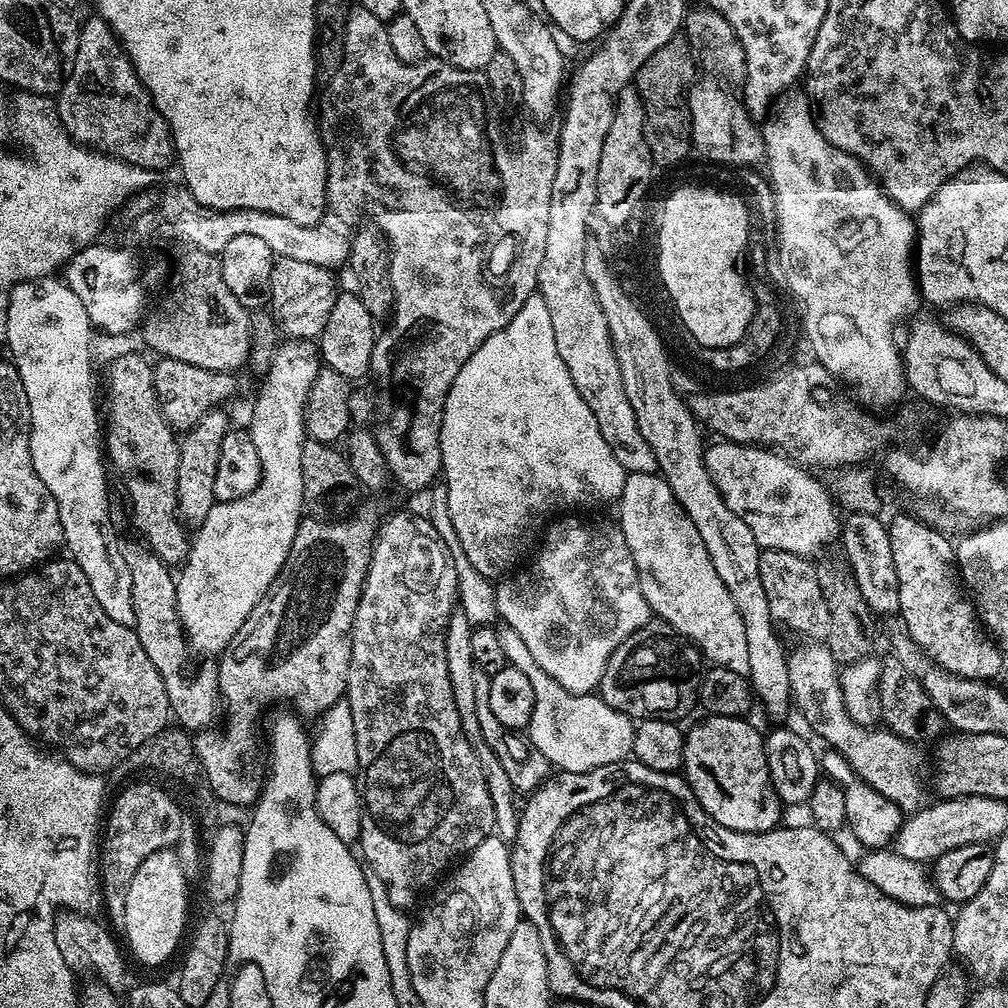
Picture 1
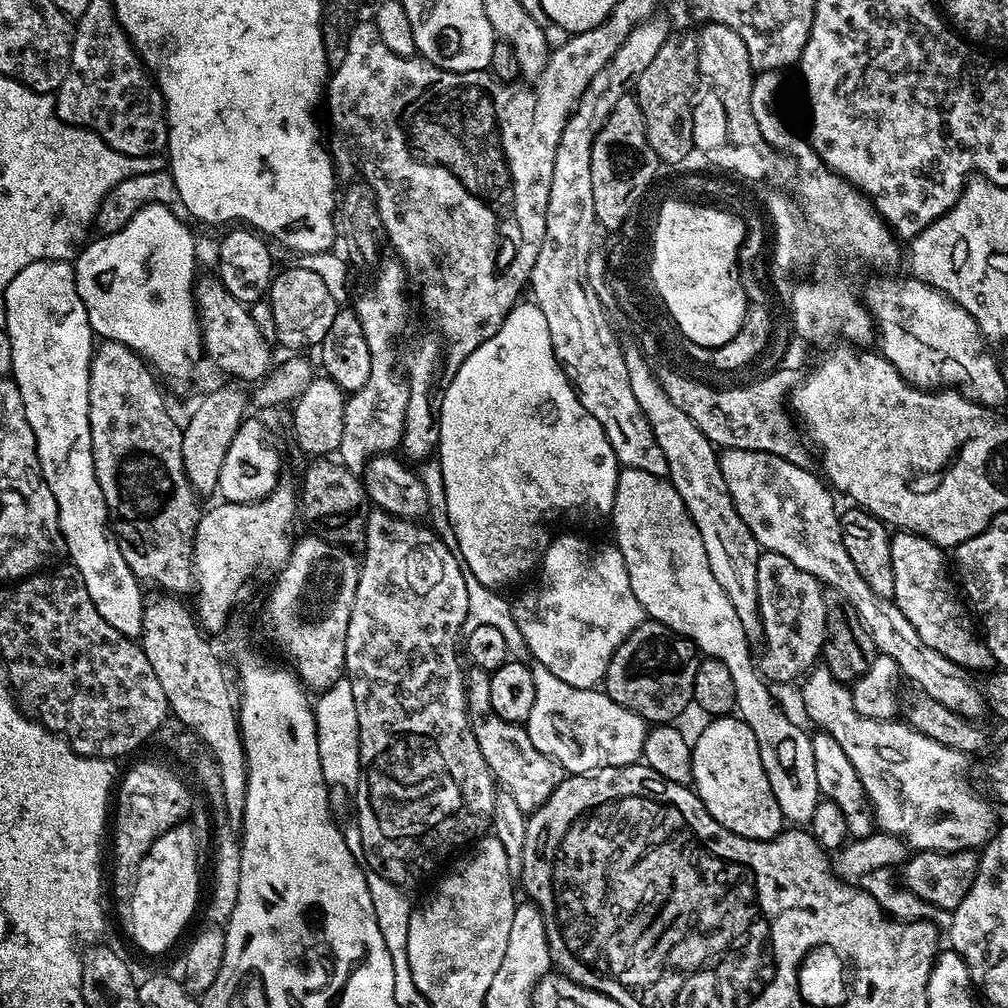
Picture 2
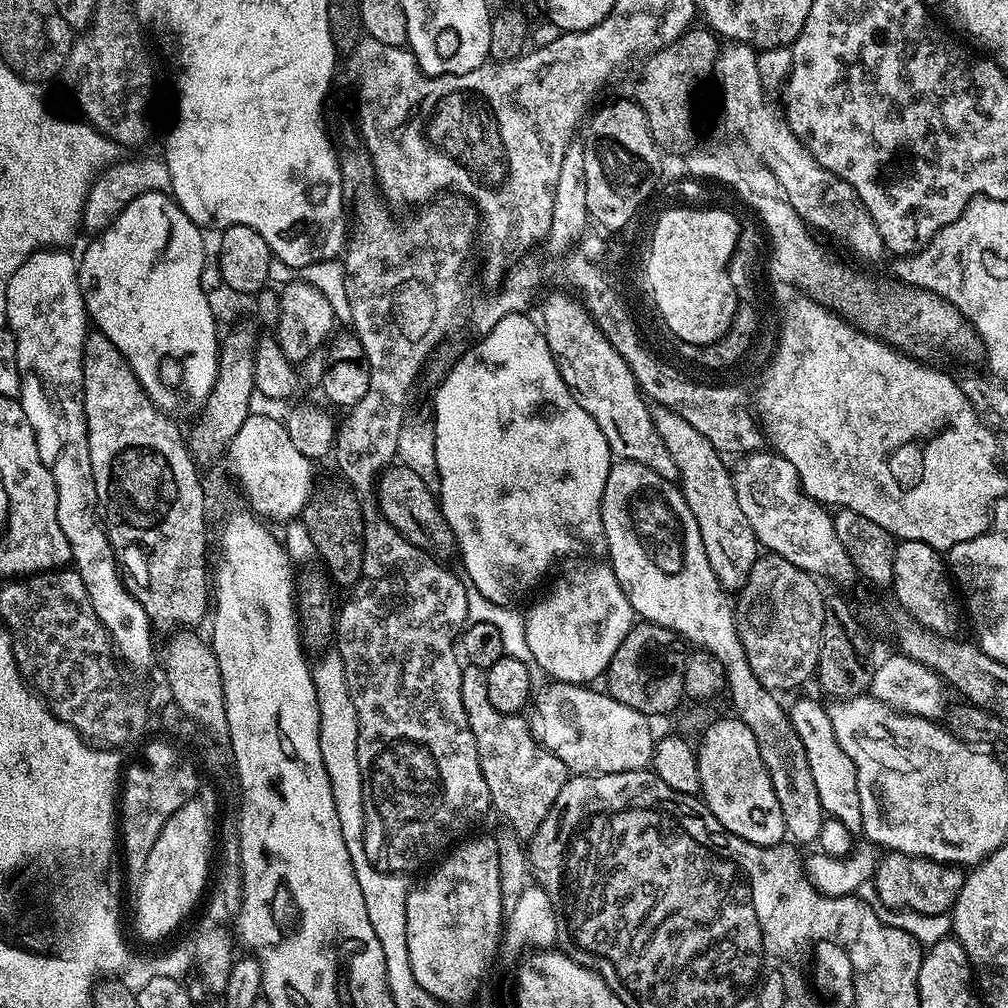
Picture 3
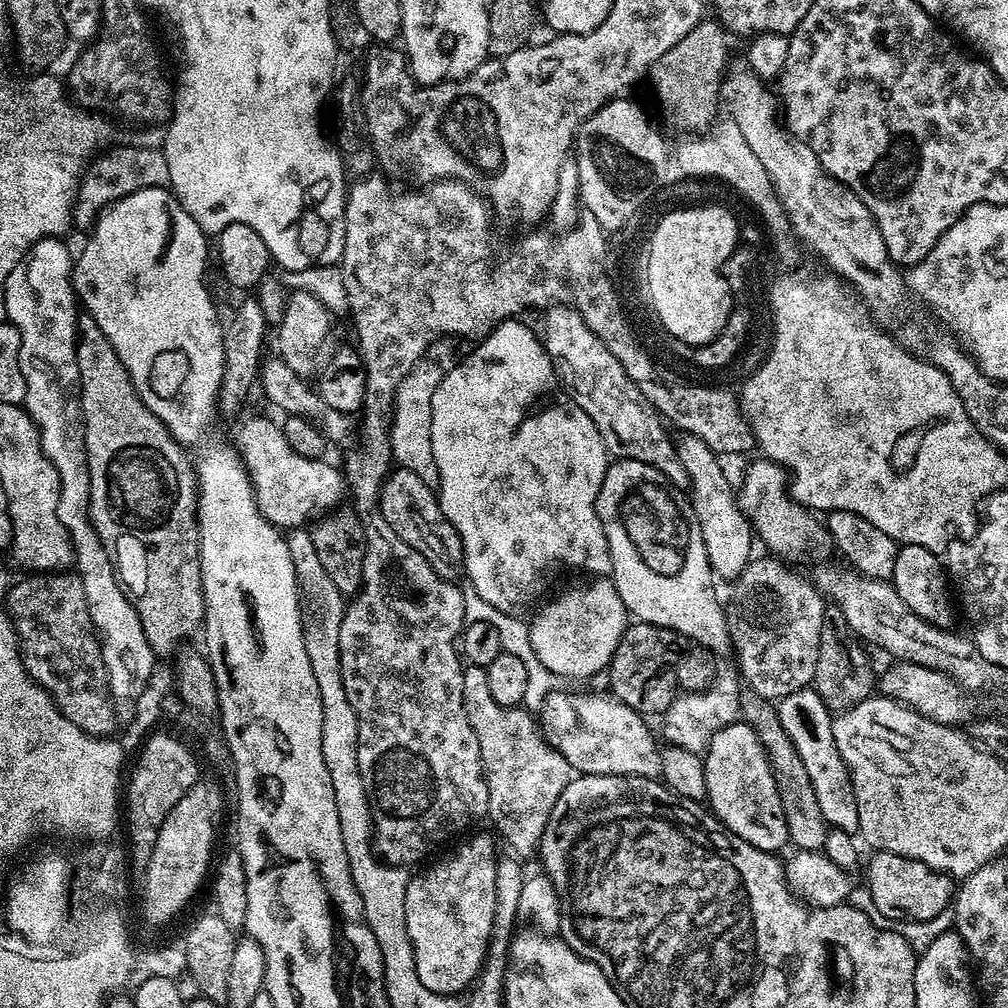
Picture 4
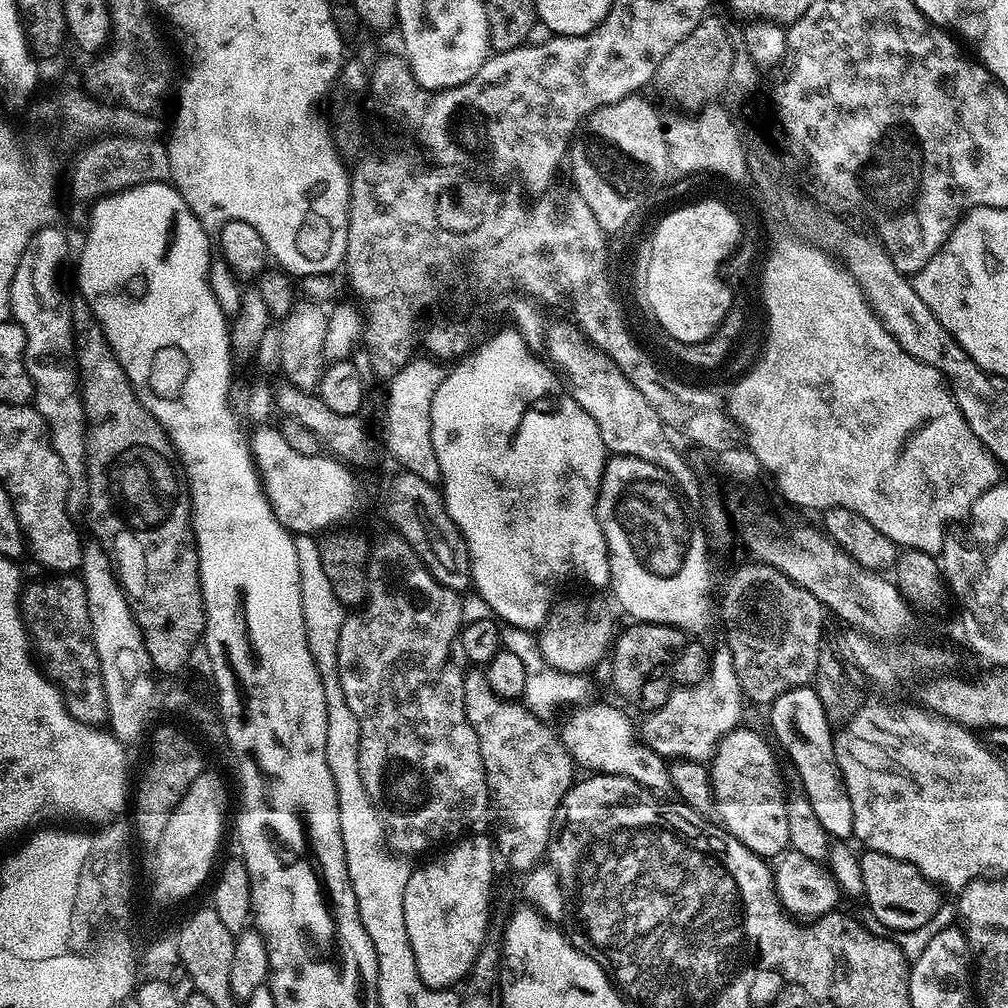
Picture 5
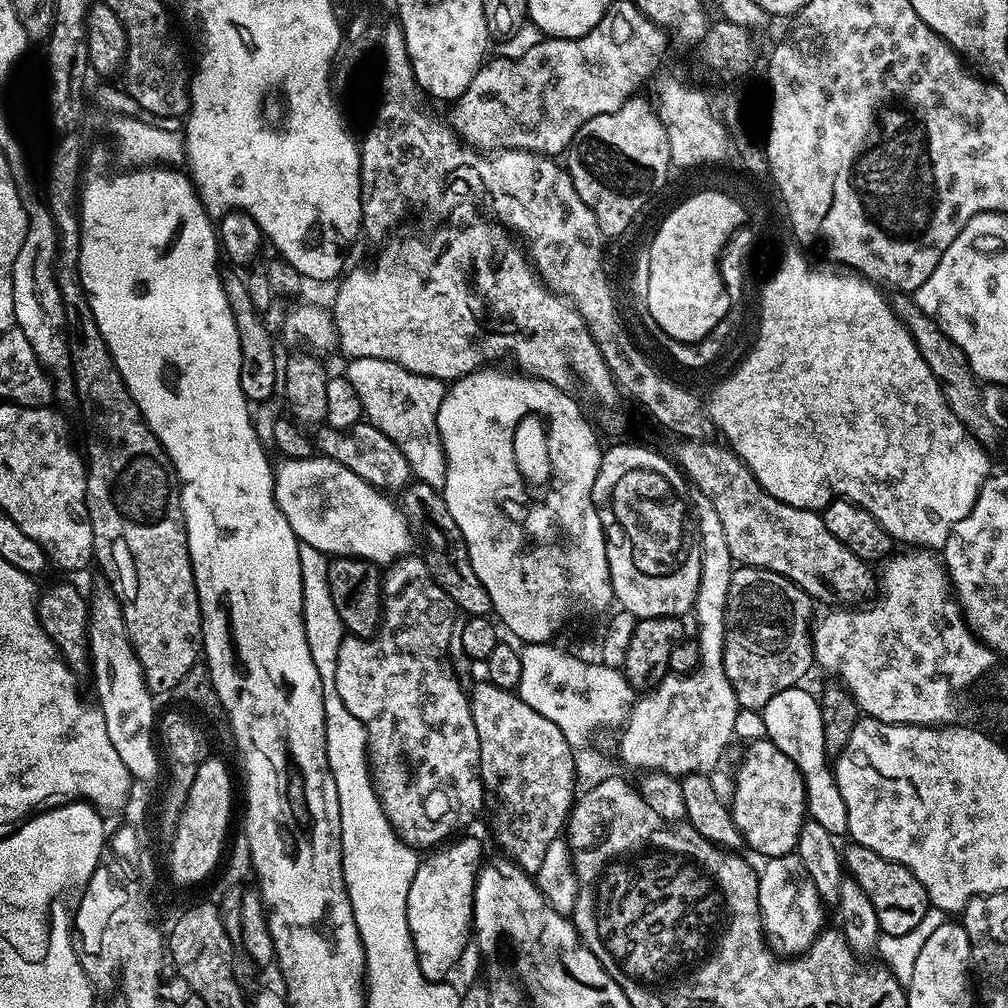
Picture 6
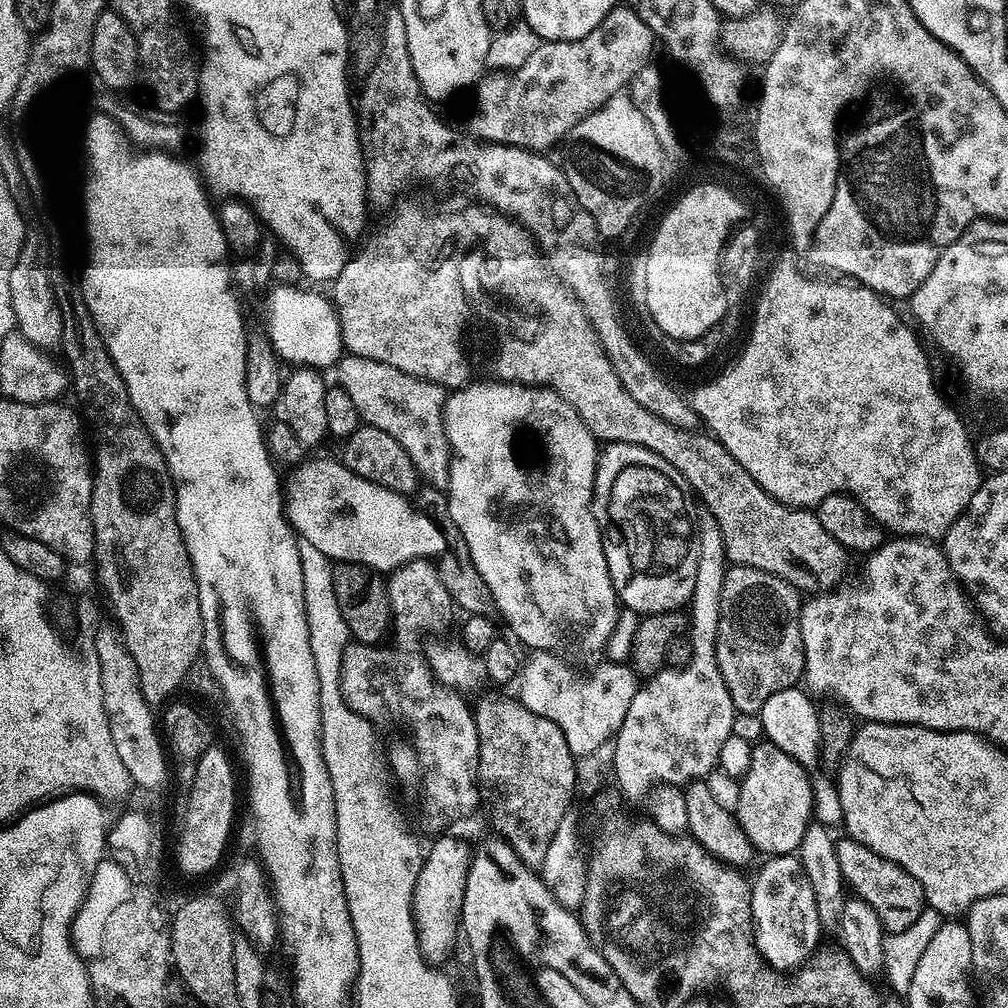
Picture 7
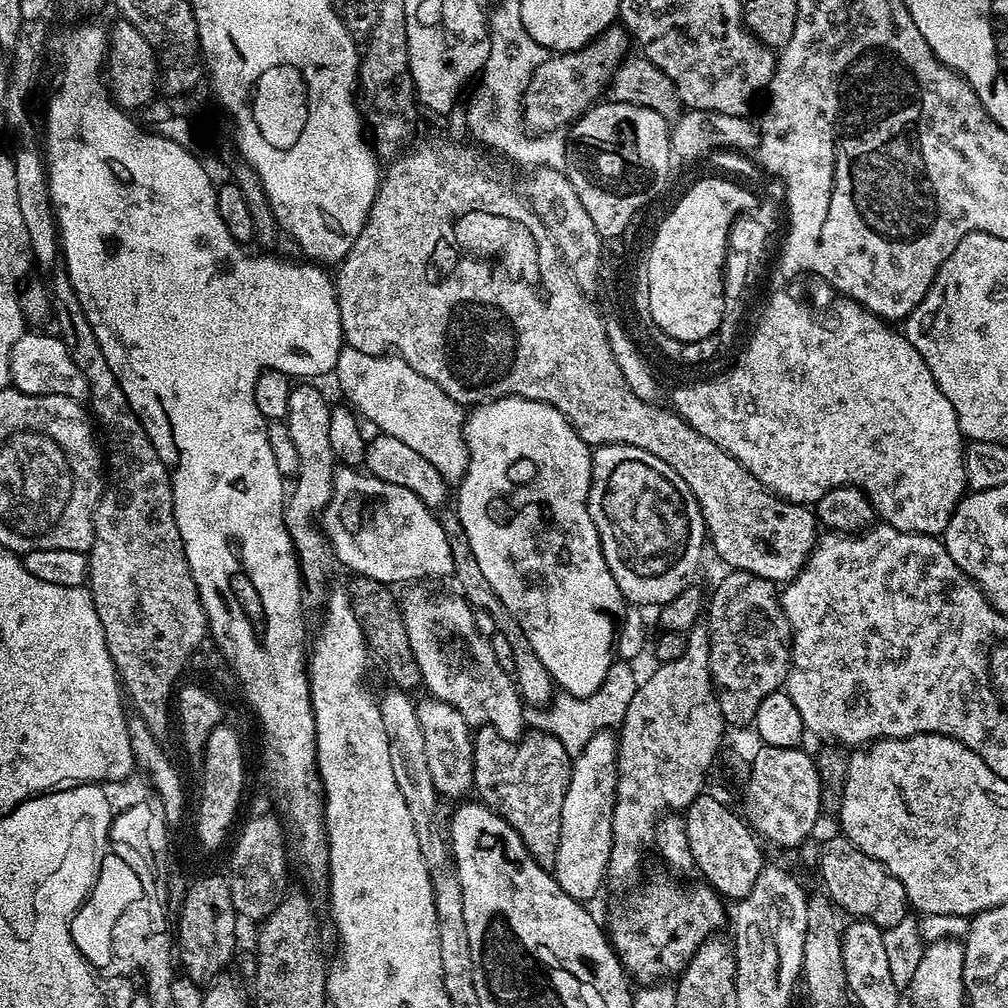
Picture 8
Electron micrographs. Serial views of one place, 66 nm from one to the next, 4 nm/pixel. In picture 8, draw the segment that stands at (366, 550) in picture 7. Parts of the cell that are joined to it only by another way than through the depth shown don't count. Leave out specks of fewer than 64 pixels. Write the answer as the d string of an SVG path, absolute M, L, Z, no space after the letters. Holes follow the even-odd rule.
M340 466L332 474L332 497L322 513L322 527L332 547L332 555L349 568L352 574L377 580L387 586L420 582L423 576L448 576L452 571L452 543L444 533L437 513L428 508L406 486L382 482L363 471Z

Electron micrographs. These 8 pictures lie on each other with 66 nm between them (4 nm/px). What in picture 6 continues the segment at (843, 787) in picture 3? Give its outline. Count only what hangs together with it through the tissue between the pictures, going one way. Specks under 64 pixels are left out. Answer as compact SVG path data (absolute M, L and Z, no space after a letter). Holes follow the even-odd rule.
M804 686L787 688L766 702L762 716L763 735L772 740L774 746L778 746L778 750L782 750L782 754L786 754L786 758L790 758L802 774L807 815L832 836L843 837L848 830L846 802L842 802L842 794L836 785L836 774L822 738L819 699L815 695L811 696Z

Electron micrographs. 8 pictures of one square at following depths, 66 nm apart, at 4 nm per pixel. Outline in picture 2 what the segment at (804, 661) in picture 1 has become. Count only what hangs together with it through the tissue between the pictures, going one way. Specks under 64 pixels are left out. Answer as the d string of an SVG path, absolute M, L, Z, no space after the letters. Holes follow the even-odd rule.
M813 667L800 686L805 714L819 731L830 734L842 746L850 766L858 770L879 831L898 836L909 849L921 852L966 852L993 839L998 828L993 801L987 795L979 796L964 777L969 760L965 753L926 738L899 719L881 722L858 714L851 687L834 678L826 667Z

